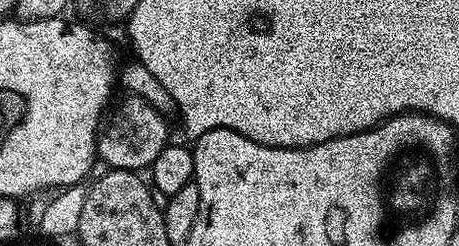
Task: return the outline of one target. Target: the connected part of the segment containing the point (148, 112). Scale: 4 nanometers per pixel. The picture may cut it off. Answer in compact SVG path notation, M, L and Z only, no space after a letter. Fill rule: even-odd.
M129 95L112 108L111 114L104 120L97 136L97 159L105 162L106 168L115 171L135 171L138 173L152 168L155 157L163 153L170 142L169 127L166 116L156 111L147 100L140 95Z

